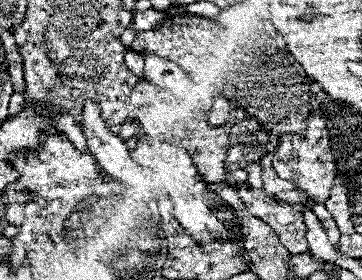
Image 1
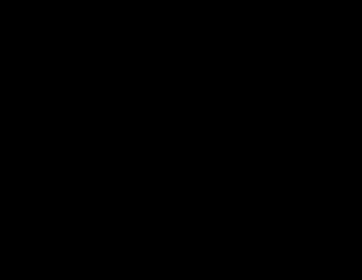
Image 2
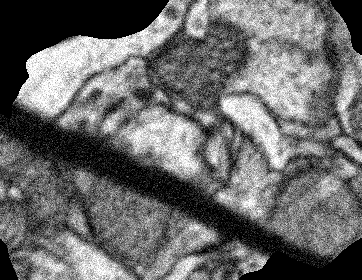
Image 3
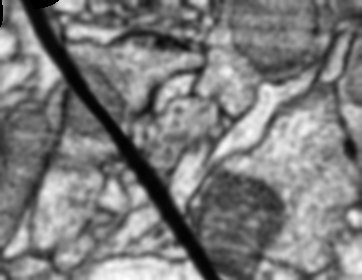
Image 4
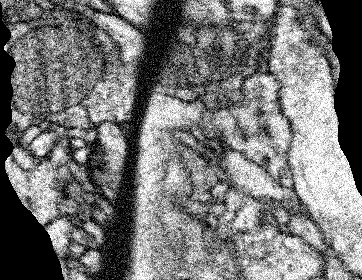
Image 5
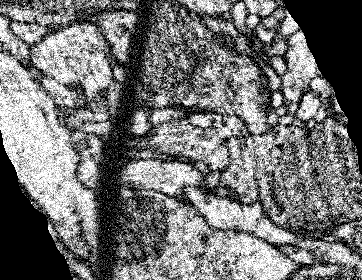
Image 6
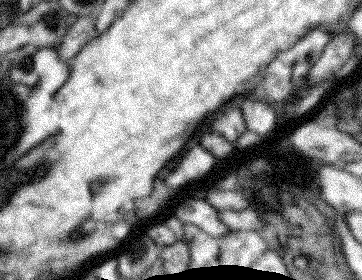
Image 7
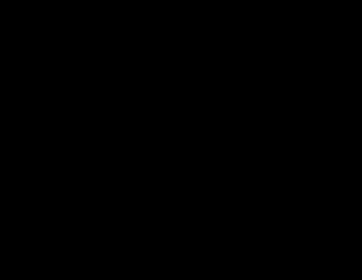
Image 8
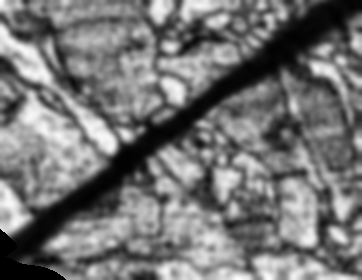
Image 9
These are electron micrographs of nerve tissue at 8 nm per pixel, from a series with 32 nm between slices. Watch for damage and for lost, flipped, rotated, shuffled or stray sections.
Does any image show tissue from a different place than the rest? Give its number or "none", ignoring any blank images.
7

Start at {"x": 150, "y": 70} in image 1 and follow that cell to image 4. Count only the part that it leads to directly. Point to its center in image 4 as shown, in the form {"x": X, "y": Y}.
{"x": 179, "y": 84}

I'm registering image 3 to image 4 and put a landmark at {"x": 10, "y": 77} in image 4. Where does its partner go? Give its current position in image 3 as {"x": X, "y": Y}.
{"x": 56, "y": 271}

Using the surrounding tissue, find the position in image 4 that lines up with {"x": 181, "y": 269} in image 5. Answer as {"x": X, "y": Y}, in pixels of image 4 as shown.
{"x": 74, "y": 131}

